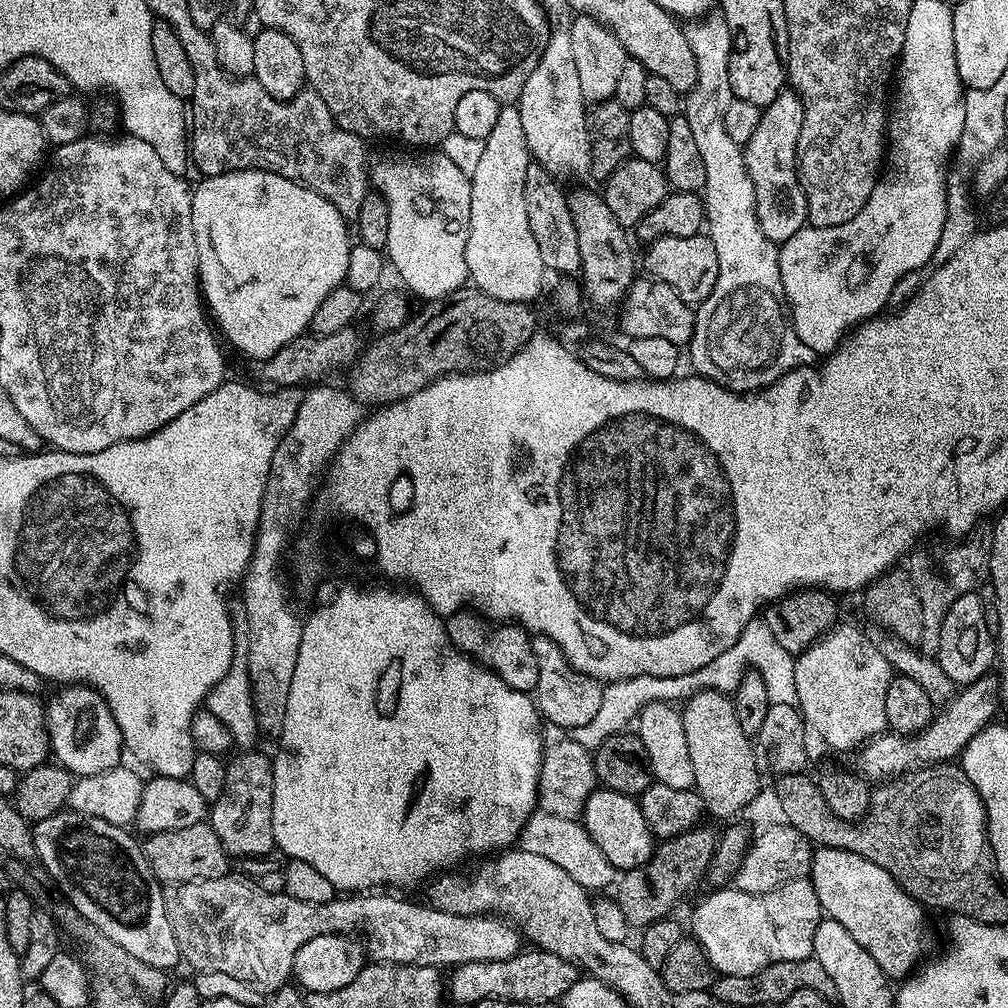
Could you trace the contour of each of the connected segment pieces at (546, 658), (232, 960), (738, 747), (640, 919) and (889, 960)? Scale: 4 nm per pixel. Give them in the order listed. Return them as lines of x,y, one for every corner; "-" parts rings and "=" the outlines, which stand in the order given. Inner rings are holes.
532,636
534,658
538,658
538,686
534,693
534,703
543,719
556,728
571,730
586,726
604,701
604,688
601,681
593,676
582,674
564,656
564,652
549,636
=
229,874
169,887
164,893
164,905
185,965
188,963
196,972
218,970
221,974
230,974
246,982
246,986
254,986
254,990
265,994
274,993
289,983
298,950
302,950
310,938
326,934
365,932
368,935
366,948
373,961
381,964
417,964
441,970
470,962
509,960
521,951
521,933
515,927
512,929
508,925
511,923
499,915
455,916
449,912
439,912
424,902
415,904
412,900
403,900
400,894
372,895
376,894
348,894
321,904
298,902
298,898
290,898
284,892
266,894
251,879
239,880
235,874
=
698,692
682,704
686,747
690,749
690,763
694,766
694,790
702,798
705,813
709,817
736,816
760,792
761,769
758,767
754,744
750,737
742,732
732,703
723,692
=
697,826
655,845
652,856
645,864
623,873
615,885
614,899
621,907
626,922
636,930
665,919
668,912
691,888
696,888
708,875
708,867
716,853
717,829
=
817,847
812,853
810,879
814,894
818,894
821,913
846,929
850,938
878,962
889,981
903,981
921,963
926,909
906,894
882,866
874,866
870,858
850,854
850,850

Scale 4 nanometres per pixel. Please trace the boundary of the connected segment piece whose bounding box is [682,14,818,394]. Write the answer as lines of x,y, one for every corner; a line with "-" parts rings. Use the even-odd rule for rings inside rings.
709,14
689,23
686,31
690,50
694,52
698,78
683,101
682,114
690,122
690,131
694,133
698,151
706,166
706,182
702,189
706,232
714,242
714,250
718,250
718,282
714,282
714,290
710,290
708,297
695,309
694,334
692,341
686,345
686,356
692,359
692,364
696,367
693,368
695,375
713,380
723,388
729,388
731,392
751,394
762,388
769,388
787,372
815,365
818,356
810,350
810,346
806,346
806,342
802,342
802,338
798,338
794,330
780,277
780,249
774,241
766,238
766,234
762,234
756,213
754,184
748,177
743,147
726,134
726,110
734,98
728,69
732,53
730,26
726,26
723,15

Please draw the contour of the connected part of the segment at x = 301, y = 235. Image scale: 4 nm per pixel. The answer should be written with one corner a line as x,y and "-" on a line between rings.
251,168
210,176
199,182
192,193
192,221
198,246
202,299
225,341
228,339
253,362
268,360
278,354
282,346
305,335
314,310
322,306
330,290
345,283
353,246
344,225
346,217
329,200
322,198
322,194
310,190
299,180
282,178
277,172

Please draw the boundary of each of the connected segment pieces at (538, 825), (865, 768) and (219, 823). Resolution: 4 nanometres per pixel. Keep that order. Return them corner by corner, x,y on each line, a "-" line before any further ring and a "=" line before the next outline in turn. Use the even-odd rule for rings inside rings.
535,811
532,813
532,817
528,819
528,821
524,824
524,829
520,832
520,838
518,841
519,847
521,849
526,850
530,854
538,854
541,858
546,858
549,862
554,862
554,866
560,866
562,870
566,870
566,874
570,874
570,878
574,878
574,882
578,882
583,886
583,888
589,889
589,890
595,890
595,888
602,888
598,890
604,890
604,887
609,884
609,886
615,885
618,880
618,869
609,862
609,860
606,858
606,854
602,854
602,850
598,850
598,846
594,846
594,842
590,838
588,832
583,826
583,823
581,823
580,820
571,820
570,818
557,818
554,814
546,814
542,811
=
989,674
978,678
972,684
963,685
957,691
956,697
946,705
946,710
941,711
944,713
941,716
940,713
933,715
932,721
917,736
881,734
868,741
855,753
855,771
865,781
888,782
891,781
888,780
891,776
900,778
921,768
955,761
963,753
970,738
974,738
974,734
978,734
997,719
996,711
1001,711
1001,708
999,675
=
244,750
233,760
227,761
226,786
222,786
222,794
210,804
210,823
214,834
218,834
218,842
228,851
229,857
264,856
276,848
274,838
274,774
272,760
264,757
257,750

